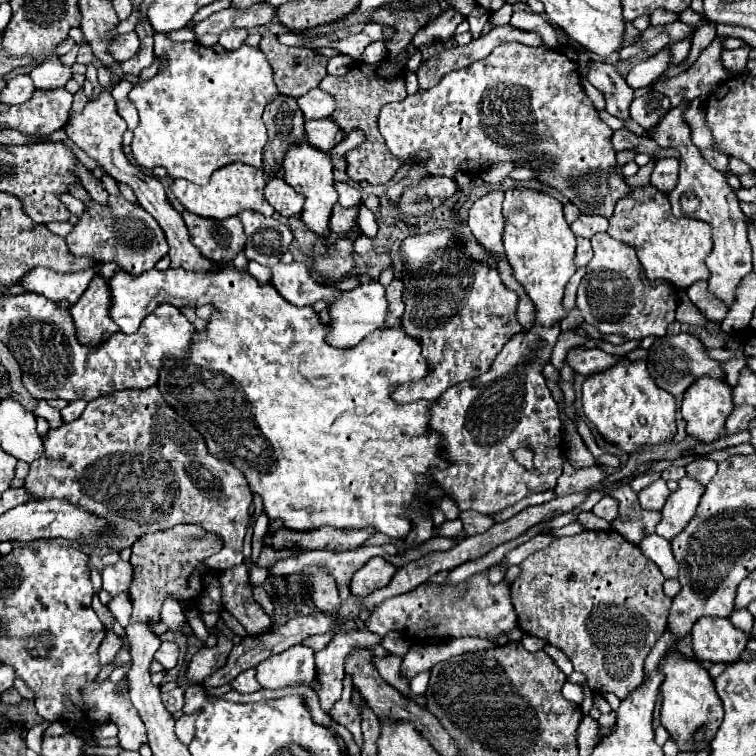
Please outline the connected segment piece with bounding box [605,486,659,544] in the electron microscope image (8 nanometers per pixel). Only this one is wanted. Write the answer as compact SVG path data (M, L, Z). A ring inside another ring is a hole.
M607 486L605 490L621 502L619 518L613 522L613 530L617 530L625 540L631 540L631 544L639 544L639 536L643 536L643 528L649 528L649 532L653 532L655 524L659 522L659 512L647 512L639 508L637 494L629 486L613 488L613 492L611 486Z

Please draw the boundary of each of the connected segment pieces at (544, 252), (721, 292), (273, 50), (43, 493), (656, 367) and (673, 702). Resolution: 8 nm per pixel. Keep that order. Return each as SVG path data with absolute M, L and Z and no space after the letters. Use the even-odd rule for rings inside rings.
M511 188L505 192L503 202L505 232L503 244L509 264L515 270L517 282L525 286L527 296L537 308L537 320L541 324L555 324L565 318L561 306L565 284L575 272L575 234L571 232L565 216L563 204L541 190L531 188Z
M689 102L675 106L669 110L669 114L651 130L647 130L647 136L653 138L661 148L675 148L679 150L681 170L679 170L679 184L673 192L669 192L669 202L673 206L675 216L687 216L697 218L713 228L713 252L707 256L707 268L711 272L709 276L709 292L727 308L735 302L735 292L741 284L741 280L753 270L751 264L751 244L747 240L747 228L749 218L739 208L739 198L735 190L727 184L727 176L717 172L707 164L707 160L701 156L699 148L691 142L691 128L685 122L685 110Z
M263 28L263 38L259 44L259 50L267 56L271 68L273 68L273 76L275 76L275 84L277 90L285 96L293 96L299 98L303 94L307 94L311 88L319 86L319 82L327 76L327 56L315 52L315 50L305 50L305 48L291 48L291 46L283 46L277 36L269 30Z
M157 386L99 396L77 420L63 424L59 410L67 404L63 399L39 400L33 412L46 419L50 428L41 436L41 458L29 464L25 478L31 500L63 498L101 516L107 528L95 542L87 542L97 548L119 552L147 534L177 524L197 524L225 540L221 551L207 558L207 566L223 572L243 562L251 488L235 466L209 454L203 436L165 402ZM135 496L141 496L141 506L133 504ZM143 500L151 506L149 516L141 516Z
M675 334L675 336L657 338L653 342L653 346L649 348L647 368L649 368L649 374L655 380L655 384L659 388L665 388L675 398L681 398L683 392L687 390L687 386L693 380L697 380L699 376L719 376L719 378L725 378L723 370L719 368L719 362L707 358L707 354L703 352L701 340L697 340L691 334Z
M679 650L667 652L667 656L661 660L661 672L665 676L663 684L659 686L659 692L663 698L661 724L667 728L671 738L677 742L679 750L693 748L693 732L701 726L705 726L705 742L711 742L711 738L715 736L723 720L723 706L715 692L709 672L695 658L685 658Z

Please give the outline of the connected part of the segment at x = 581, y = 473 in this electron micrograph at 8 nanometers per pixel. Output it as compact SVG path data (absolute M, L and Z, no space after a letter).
M565 458L563 473L561 478L559 478L559 486L557 486L555 490L557 490L559 496L567 496L569 492L577 492L577 490L587 490L587 488L591 488L591 484L601 482L605 476L607 476L607 474L605 474L601 468L597 468L597 466L593 466L593 468L583 468L583 470L575 470L575 468L571 468L571 465Z

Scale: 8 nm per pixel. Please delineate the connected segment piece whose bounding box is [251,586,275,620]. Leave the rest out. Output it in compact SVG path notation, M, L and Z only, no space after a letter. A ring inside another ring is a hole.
M251 586L256 602L264 609L271 620L275 617L275 607L262 587Z

